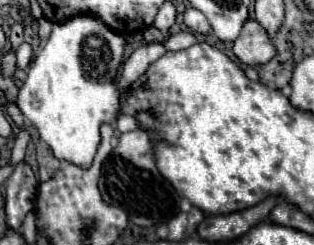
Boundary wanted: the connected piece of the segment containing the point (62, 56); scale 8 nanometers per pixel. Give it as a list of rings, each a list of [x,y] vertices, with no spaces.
[[[75,16],[63,24],[55,24],[47,44],[31,60],[27,80],[23,82],[17,96],[17,106],[23,116],[39,130],[41,140],[47,142],[55,158],[67,160],[85,170],[91,166],[95,152],[101,144],[101,126],[117,122],[127,102],[125,92],[117,84],[125,42],[127,40],[121,34],[109,30],[99,18]]]

